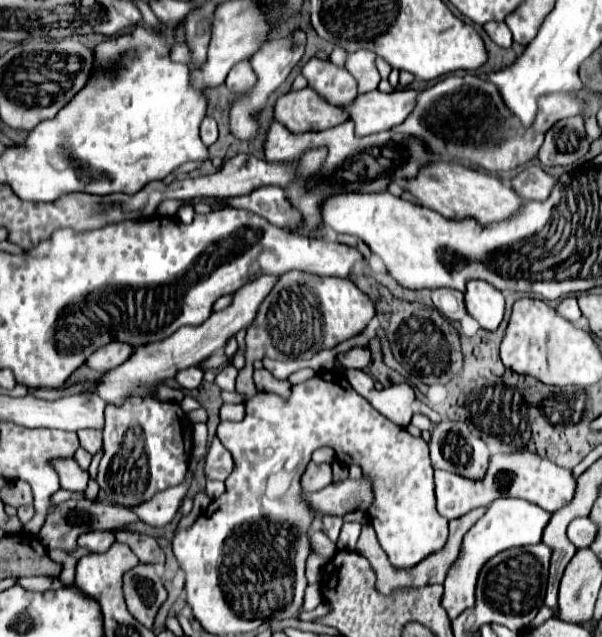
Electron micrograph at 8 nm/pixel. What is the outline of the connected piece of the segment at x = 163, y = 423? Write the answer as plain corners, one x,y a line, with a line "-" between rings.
135,395
135,399
127,399
123,407
111,407
111,405
105,407
103,439
105,439
105,455
99,463
97,483
109,501
121,503
125,507
145,503
155,493
171,485
179,485
187,473
189,455
193,451
193,427
191,421
183,415
179,403
159,401
155,397
141,397
141,395

